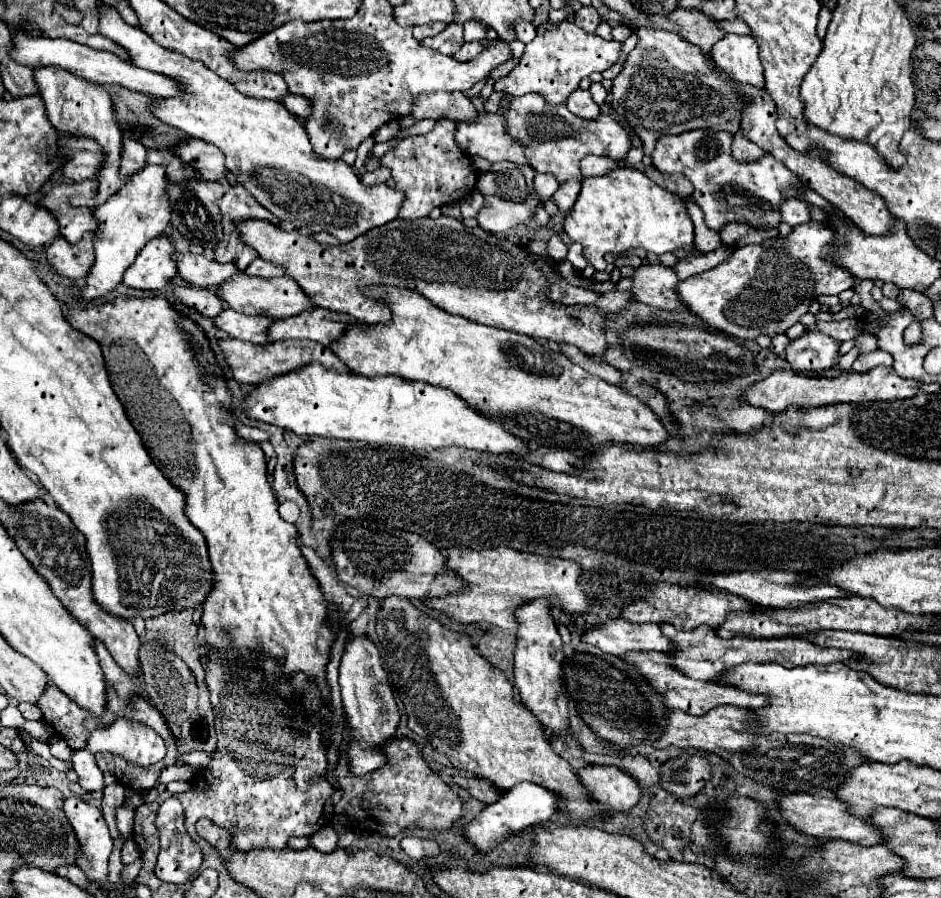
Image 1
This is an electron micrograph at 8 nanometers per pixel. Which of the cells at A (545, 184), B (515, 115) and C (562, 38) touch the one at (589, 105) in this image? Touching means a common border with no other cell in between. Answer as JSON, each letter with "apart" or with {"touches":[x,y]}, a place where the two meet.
{"A":"apart","B":{"touches":[578,115]},"C":{"touches":[569,94]}}

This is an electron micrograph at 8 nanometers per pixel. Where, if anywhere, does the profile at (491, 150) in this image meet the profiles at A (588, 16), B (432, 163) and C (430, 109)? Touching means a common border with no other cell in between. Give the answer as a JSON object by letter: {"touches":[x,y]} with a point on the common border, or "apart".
{"A":"apart","B":{"touches":[457,144]},"C":{"touches":[470,120]}}

